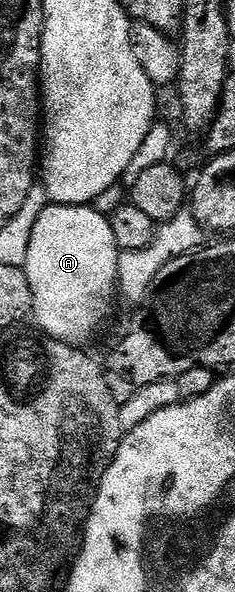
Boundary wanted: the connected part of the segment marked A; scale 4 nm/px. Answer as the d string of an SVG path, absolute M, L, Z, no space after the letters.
M52 203L45 206L45 210L35 219L35 231L31 231L31 243L27 247L27 259L24 263L24 271L27 275L27 283L31 283L31 295L33 296L33 316L32 320L37 321L37 325L53 341L62 341L64 345L75 345L78 347L88 346L88 341L100 331L105 325L105 320L113 313L113 296L119 293L119 259L121 253L115 243L115 231L111 231L111 223L106 214L101 214L99 210L93 209L92 204L87 205L54 205Z

